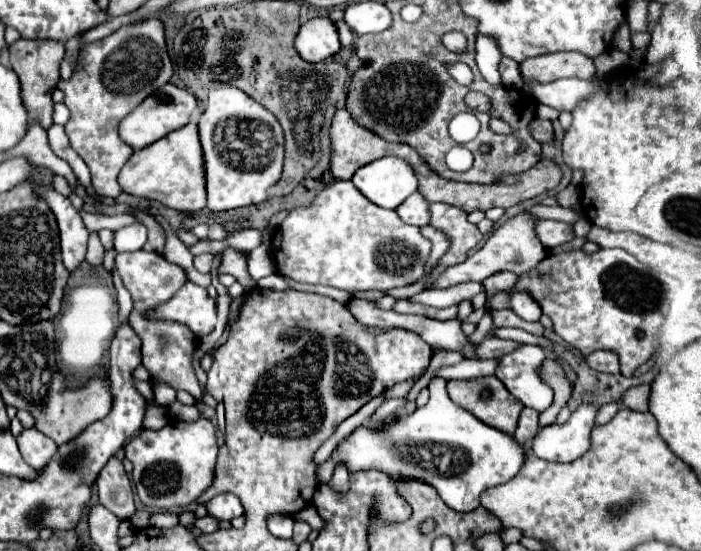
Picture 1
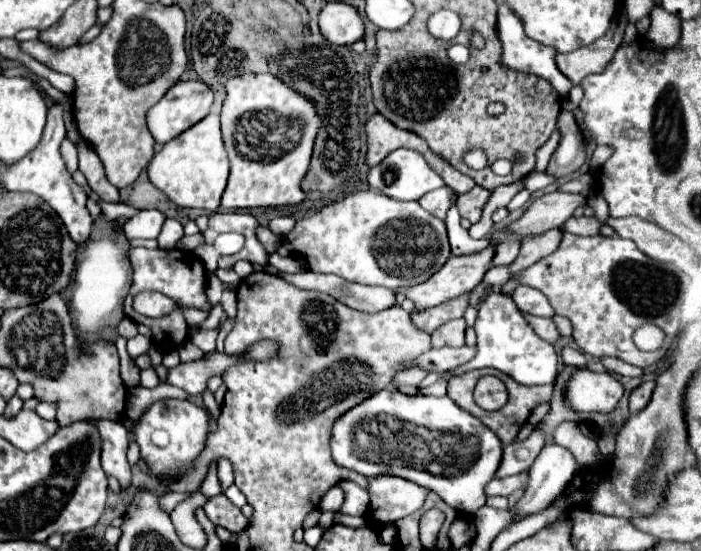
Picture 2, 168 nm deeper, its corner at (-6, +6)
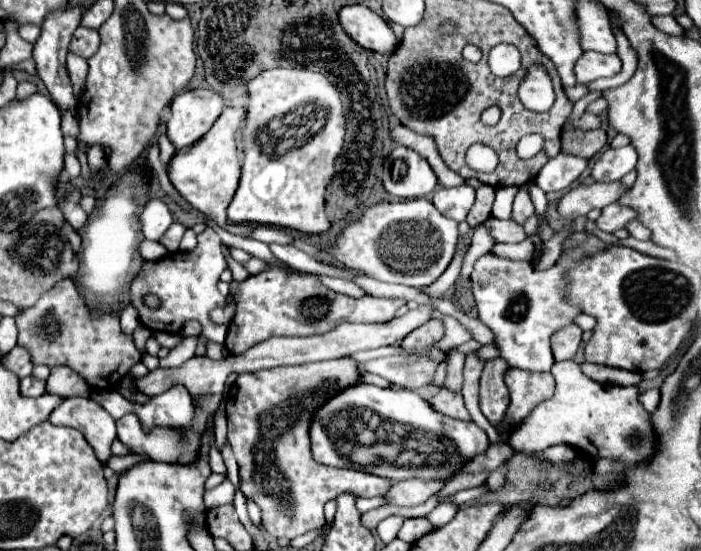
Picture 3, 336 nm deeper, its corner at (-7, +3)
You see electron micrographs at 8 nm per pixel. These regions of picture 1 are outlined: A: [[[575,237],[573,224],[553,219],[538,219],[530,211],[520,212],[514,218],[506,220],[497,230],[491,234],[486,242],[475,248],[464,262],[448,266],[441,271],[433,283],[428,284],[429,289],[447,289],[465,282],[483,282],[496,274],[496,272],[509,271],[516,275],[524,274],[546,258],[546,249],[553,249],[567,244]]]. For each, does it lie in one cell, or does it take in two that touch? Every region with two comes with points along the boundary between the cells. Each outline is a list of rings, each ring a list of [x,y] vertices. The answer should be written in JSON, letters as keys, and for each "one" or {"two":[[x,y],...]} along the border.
{"A":{"two":[[539,219],[535,229],[537,237],[545,249]]}}

